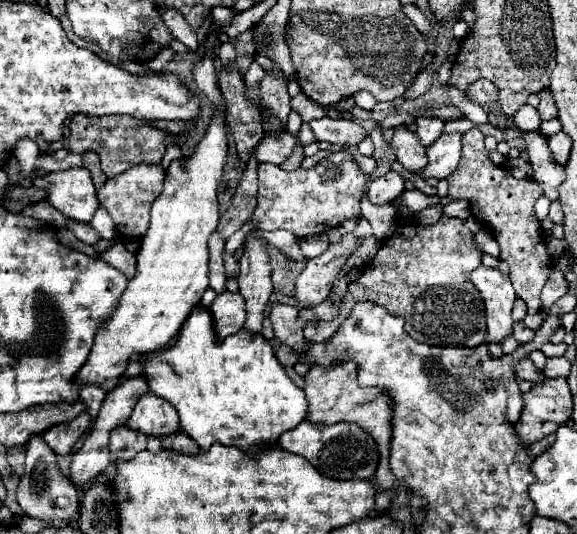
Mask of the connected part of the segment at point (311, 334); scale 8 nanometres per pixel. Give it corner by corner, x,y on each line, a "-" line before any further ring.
335,320
335,322
329,322
329,324
307,324
303,328
303,332
305,332
307,340
321,342
321,340
327,340
329,336
333,336
333,332
337,332
337,328
339,328
339,322

